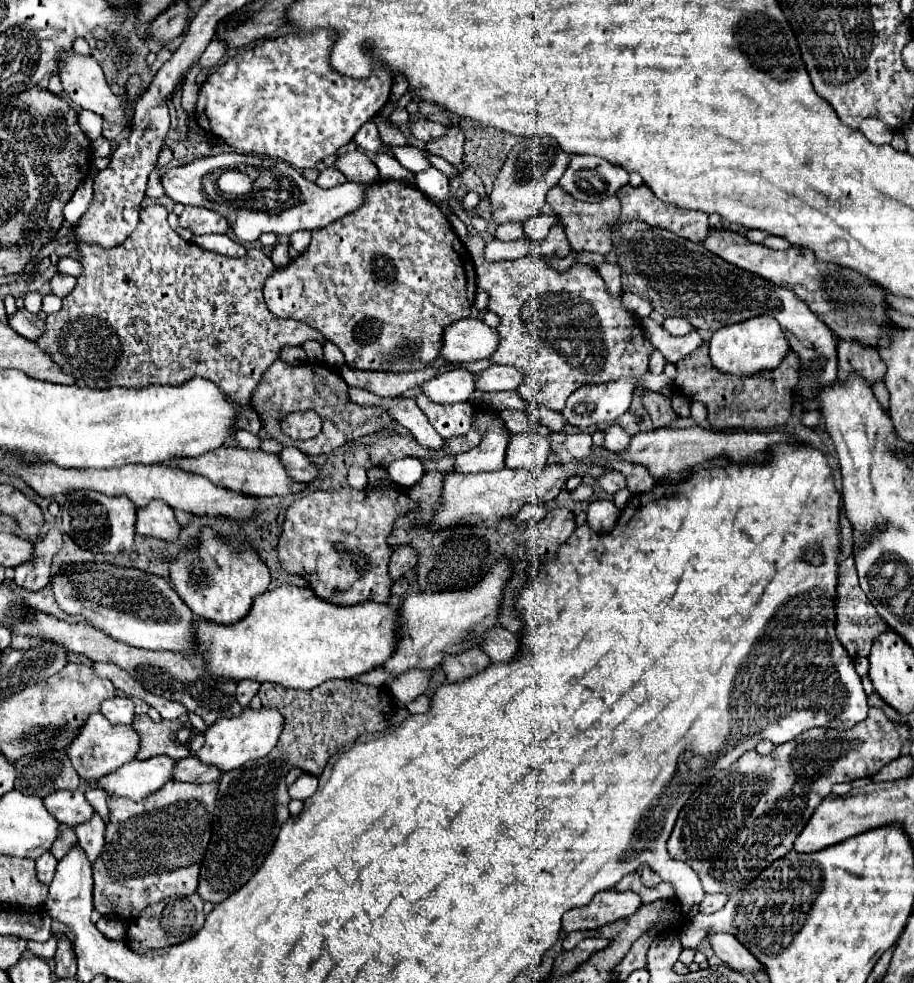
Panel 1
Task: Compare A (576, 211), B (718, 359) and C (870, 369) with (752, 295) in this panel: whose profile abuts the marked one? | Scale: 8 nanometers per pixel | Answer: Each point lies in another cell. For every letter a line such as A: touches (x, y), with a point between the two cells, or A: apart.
A: touches (609, 232)
B: touches (756, 316)
C: touches (836, 357)

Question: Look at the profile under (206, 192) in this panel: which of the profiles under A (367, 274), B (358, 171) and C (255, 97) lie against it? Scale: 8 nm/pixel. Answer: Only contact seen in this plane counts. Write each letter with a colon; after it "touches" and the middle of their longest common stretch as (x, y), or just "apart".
A: touches (344, 214)
B: touches (357, 182)
C: touches (282, 160)

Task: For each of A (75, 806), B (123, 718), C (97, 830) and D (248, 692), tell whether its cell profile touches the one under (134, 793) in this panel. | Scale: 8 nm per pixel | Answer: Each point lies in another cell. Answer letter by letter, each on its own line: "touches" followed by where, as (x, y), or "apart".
A: apart
B: apart
C: apart
D: apart

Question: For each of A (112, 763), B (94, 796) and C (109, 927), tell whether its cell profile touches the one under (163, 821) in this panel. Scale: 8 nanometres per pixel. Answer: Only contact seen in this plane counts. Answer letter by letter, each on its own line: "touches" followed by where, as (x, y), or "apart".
A: apart
B: touches (107, 808)
C: touches (116, 917)

